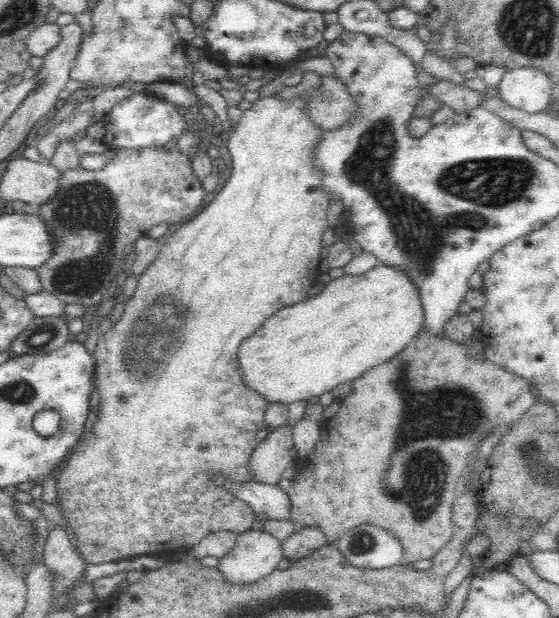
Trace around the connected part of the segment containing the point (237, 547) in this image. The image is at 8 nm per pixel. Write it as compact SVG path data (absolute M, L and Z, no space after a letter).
M250 529L236 536L234 548L219 559L217 569L230 584L246 584L274 572L282 558L277 538L263 530Z

